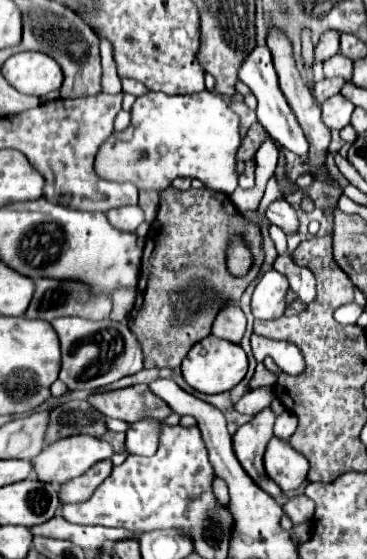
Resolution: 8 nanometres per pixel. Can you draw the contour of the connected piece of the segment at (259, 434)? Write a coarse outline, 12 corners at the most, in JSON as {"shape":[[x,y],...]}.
{"shape":[[270,408],[232,436],[246,474],[270,496],[280,488],[264,470],[264,450],[274,436]]}

